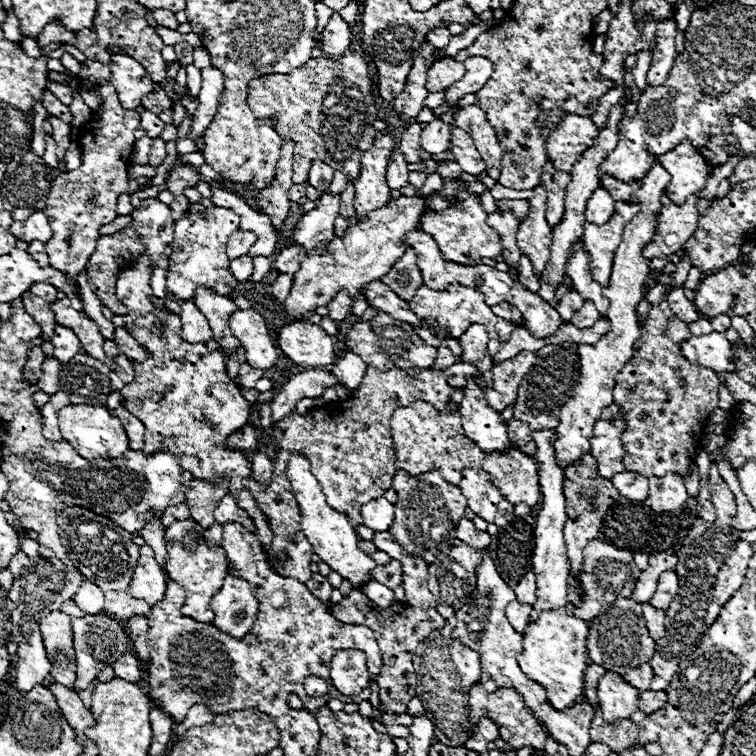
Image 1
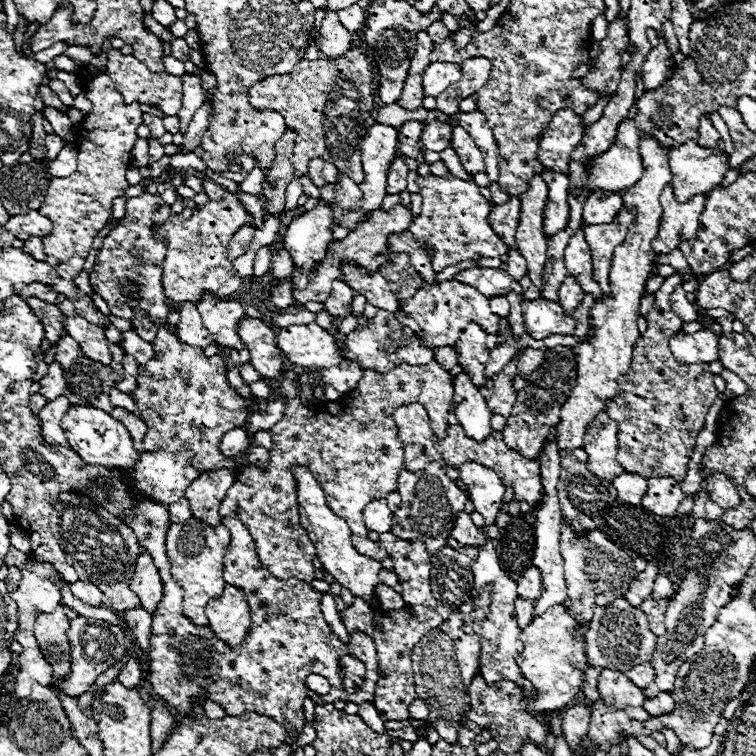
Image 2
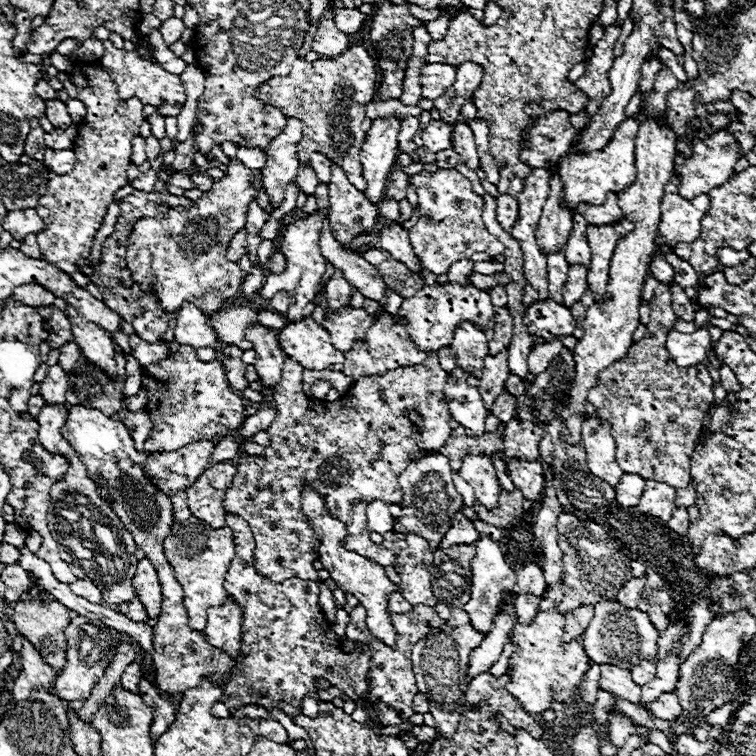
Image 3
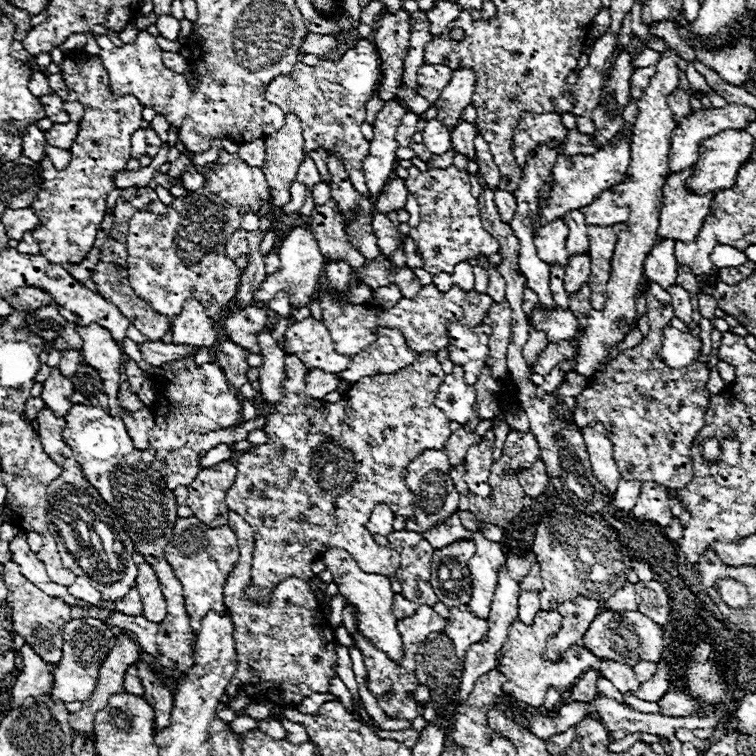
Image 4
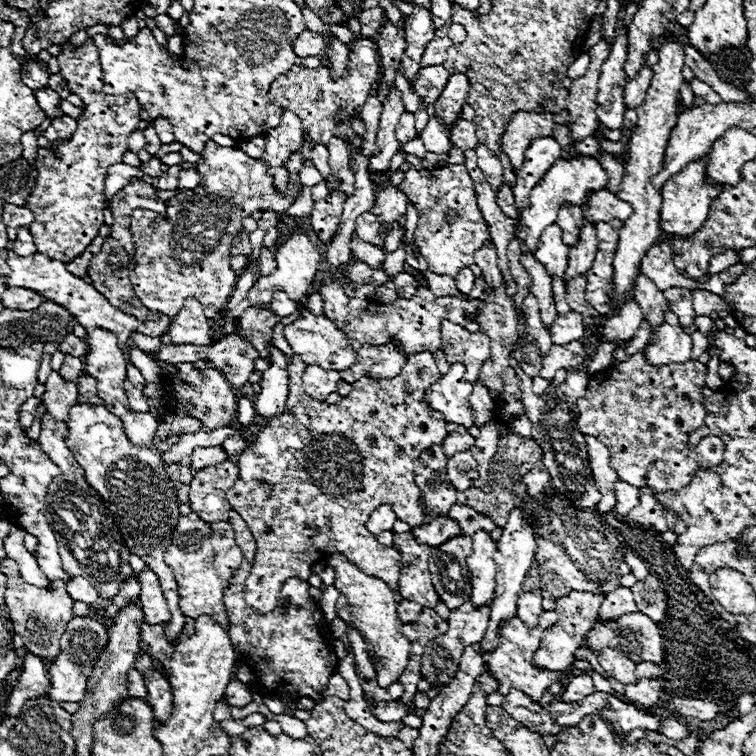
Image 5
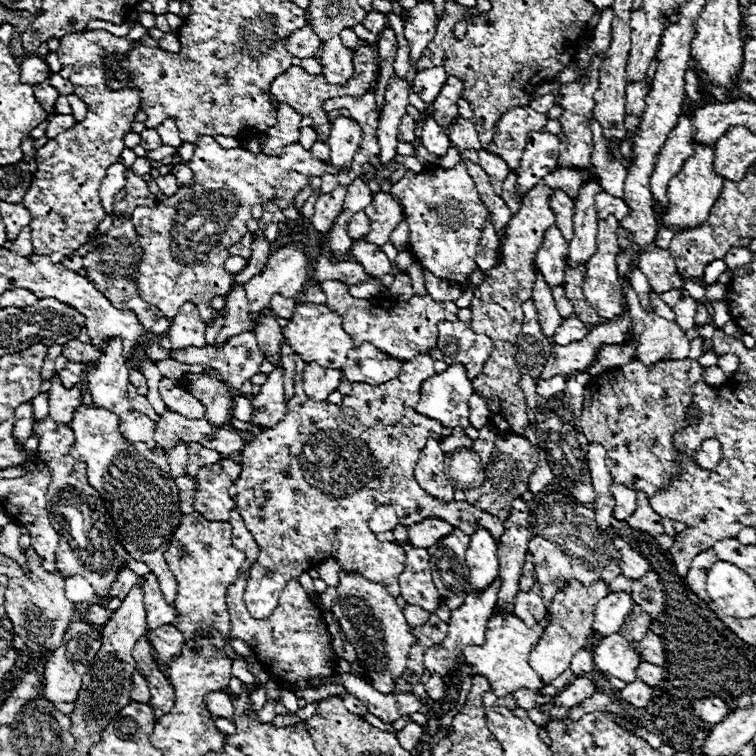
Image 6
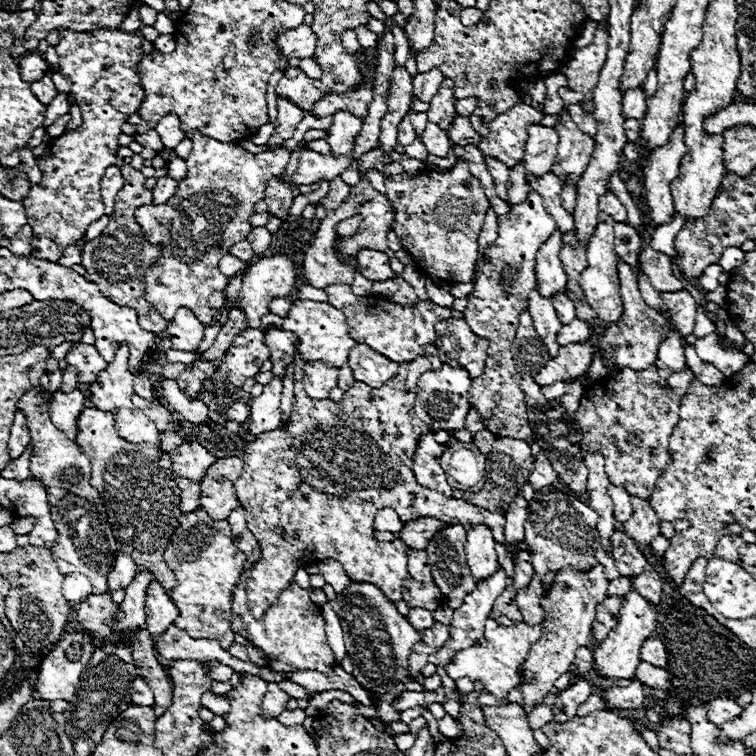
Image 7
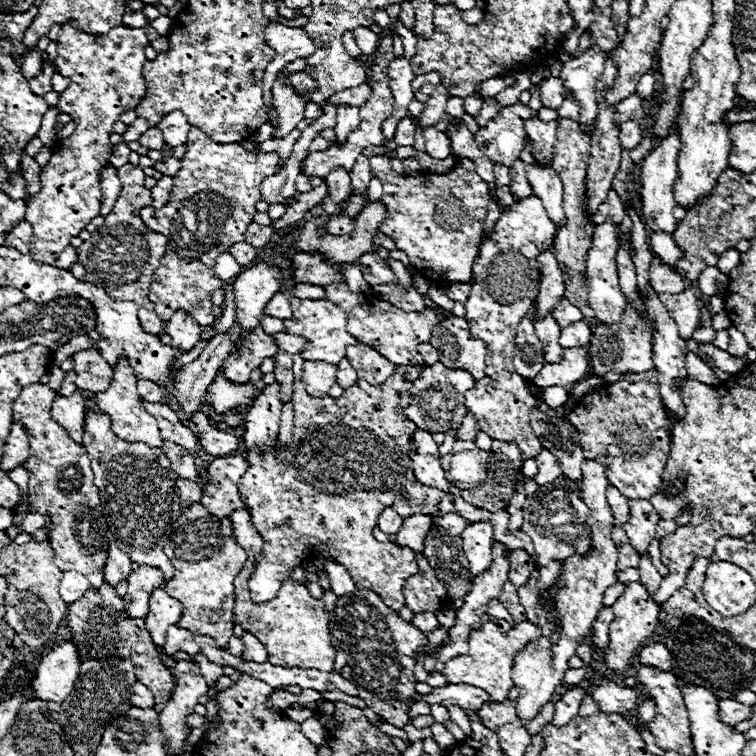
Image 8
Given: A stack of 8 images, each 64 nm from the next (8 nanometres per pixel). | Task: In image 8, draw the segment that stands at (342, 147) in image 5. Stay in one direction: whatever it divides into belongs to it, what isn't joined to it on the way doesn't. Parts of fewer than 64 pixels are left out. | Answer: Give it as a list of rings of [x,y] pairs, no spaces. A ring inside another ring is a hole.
[[[338,106],[338,122],[334,126],[336,132],[336,142],[346,140],[346,136],[350,132],[354,132],[354,128],[358,128],[360,124],[360,108],[358,106]]]

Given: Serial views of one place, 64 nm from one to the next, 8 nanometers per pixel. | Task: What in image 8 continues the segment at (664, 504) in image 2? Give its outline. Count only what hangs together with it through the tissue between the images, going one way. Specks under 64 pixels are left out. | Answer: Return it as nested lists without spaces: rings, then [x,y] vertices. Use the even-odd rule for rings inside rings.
[[[628,500],[628,508],[630,518],[626,524],[622,524],[622,530],[626,532],[632,548],[644,554],[650,542],[656,538],[656,524],[660,516],[650,504],[650,500]]]

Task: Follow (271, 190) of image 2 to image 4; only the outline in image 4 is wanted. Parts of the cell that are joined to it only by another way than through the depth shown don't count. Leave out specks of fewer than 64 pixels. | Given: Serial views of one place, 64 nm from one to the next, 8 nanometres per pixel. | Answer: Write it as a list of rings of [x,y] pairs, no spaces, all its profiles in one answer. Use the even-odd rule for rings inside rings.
[[[288,112],[284,116],[284,126],[278,132],[266,136],[266,160],[262,168],[266,182],[270,184],[270,194],[274,196],[274,206],[278,208],[290,202],[290,184],[296,178],[302,154],[302,124],[298,116]]]

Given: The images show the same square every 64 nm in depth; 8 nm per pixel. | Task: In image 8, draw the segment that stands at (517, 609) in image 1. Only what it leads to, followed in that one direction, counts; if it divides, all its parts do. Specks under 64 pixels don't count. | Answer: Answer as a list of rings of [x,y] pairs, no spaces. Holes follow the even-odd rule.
[[[534,570],[530,574],[530,580],[528,584],[524,584],[522,588],[518,588],[518,596],[520,596],[520,602],[526,610],[526,618],[532,622],[532,624],[538,624],[538,616],[536,616],[536,606],[538,606],[538,570]]]

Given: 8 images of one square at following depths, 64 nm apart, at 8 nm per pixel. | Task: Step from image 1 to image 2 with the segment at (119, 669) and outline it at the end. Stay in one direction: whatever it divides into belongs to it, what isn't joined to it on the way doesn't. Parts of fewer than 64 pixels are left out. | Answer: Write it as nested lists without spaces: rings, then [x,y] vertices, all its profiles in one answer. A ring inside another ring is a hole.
[[[130,658],[128,664],[122,668],[122,672],[118,674],[118,682],[126,688],[136,688],[142,680],[144,680],[144,672],[142,672],[140,664],[134,658]]]

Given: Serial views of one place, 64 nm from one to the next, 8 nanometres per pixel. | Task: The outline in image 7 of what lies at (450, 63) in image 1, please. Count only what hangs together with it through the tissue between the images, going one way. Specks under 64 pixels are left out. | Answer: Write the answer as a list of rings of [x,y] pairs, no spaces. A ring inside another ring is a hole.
[[[438,68],[424,72],[424,74],[416,74],[412,80],[412,86],[414,86],[412,92],[420,102],[430,102],[434,92],[438,92],[442,80],[444,80],[444,76],[442,76],[442,72],[438,72]]]

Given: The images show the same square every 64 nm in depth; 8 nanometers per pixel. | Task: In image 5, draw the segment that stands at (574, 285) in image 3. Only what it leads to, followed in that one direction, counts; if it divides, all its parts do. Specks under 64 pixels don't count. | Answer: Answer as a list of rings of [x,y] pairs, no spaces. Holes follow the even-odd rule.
[[[584,220],[578,242],[574,246],[570,246],[568,268],[566,268],[564,280],[588,272],[588,268],[596,256],[596,244],[598,244],[598,240],[596,240],[596,232],[594,232],[594,222]]]

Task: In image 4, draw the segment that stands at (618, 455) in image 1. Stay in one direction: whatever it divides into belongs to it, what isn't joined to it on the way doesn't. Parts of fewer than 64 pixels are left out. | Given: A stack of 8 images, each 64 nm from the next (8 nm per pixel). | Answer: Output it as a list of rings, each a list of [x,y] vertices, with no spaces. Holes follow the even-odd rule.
[[[592,424],[588,428],[582,428],[582,436],[584,436],[584,442],[588,446],[588,456],[590,456],[594,476],[602,482],[606,492],[614,494],[616,484],[620,480],[620,472],[614,464],[612,444],[600,430],[602,430],[600,424]]]

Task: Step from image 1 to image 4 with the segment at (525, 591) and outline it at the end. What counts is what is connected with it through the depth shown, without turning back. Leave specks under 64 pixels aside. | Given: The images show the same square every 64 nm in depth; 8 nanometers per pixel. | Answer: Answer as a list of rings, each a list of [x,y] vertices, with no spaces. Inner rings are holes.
[[[534,564],[532,570],[524,576],[520,588],[522,590],[532,590],[532,592],[540,592],[542,590],[542,578],[540,578],[540,566],[538,564]]]

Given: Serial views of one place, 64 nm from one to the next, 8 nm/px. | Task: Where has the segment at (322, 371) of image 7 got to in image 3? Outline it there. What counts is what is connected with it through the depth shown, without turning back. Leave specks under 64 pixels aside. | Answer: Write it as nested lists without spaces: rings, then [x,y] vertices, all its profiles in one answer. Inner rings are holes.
[[[314,380],[314,384],[312,384],[310,392],[312,392],[312,396],[314,396],[314,398],[324,400],[324,398],[326,398],[326,394],[328,394],[332,388],[334,388],[334,386],[332,386],[330,382],[326,382],[326,380]]]

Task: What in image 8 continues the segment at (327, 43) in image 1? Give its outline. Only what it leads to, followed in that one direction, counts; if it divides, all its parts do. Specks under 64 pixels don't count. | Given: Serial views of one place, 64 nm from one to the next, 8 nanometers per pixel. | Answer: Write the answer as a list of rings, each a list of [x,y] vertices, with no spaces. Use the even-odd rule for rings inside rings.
[[[270,22],[266,26],[266,42],[270,48],[274,48],[275,56],[274,60],[270,62],[270,66],[266,68],[263,77],[263,99],[268,121],[276,128],[278,115],[272,103],[273,82],[288,60],[312,56],[314,42],[310,40],[310,36],[302,28],[290,28],[290,26],[284,26],[278,22]]]

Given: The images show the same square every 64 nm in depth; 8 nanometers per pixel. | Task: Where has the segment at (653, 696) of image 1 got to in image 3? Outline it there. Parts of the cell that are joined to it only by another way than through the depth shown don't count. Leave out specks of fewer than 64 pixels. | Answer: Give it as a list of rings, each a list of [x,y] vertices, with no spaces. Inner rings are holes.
[[[664,692],[662,696],[658,696],[658,700],[654,700],[650,704],[650,708],[652,708],[654,716],[660,720],[674,720],[682,714],[682,706],[674,692]]]

